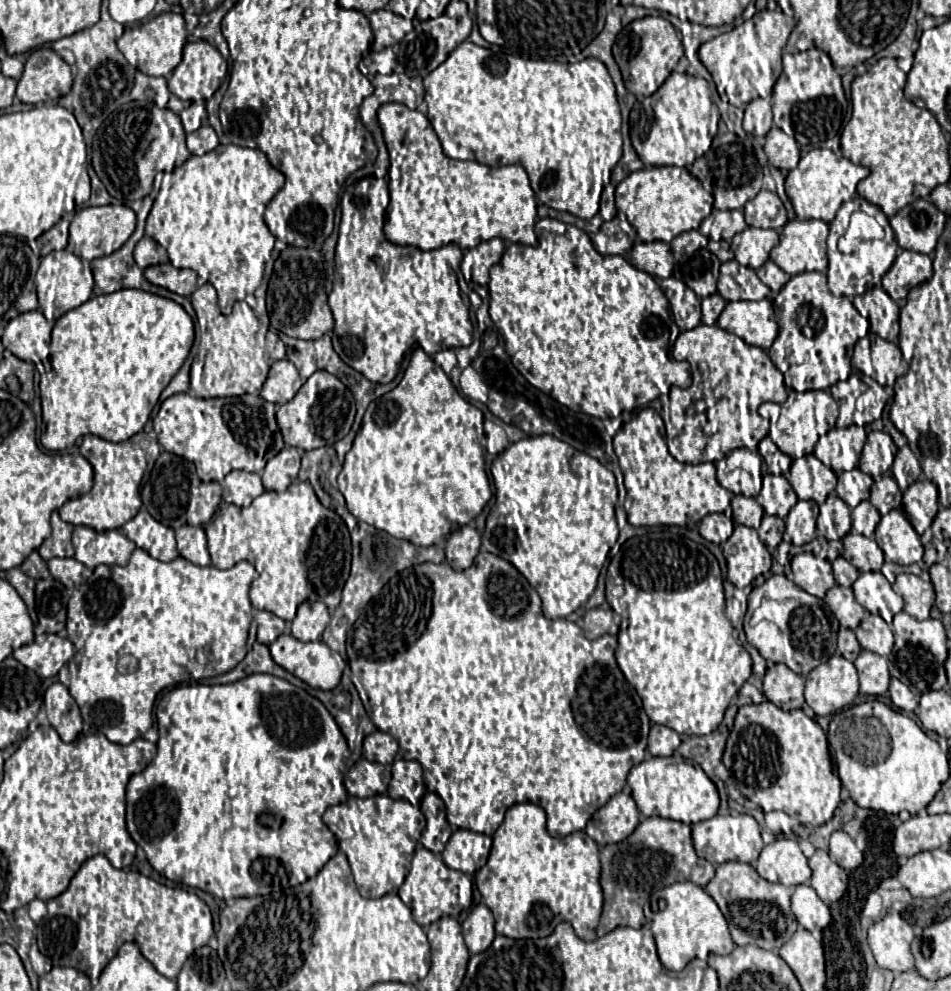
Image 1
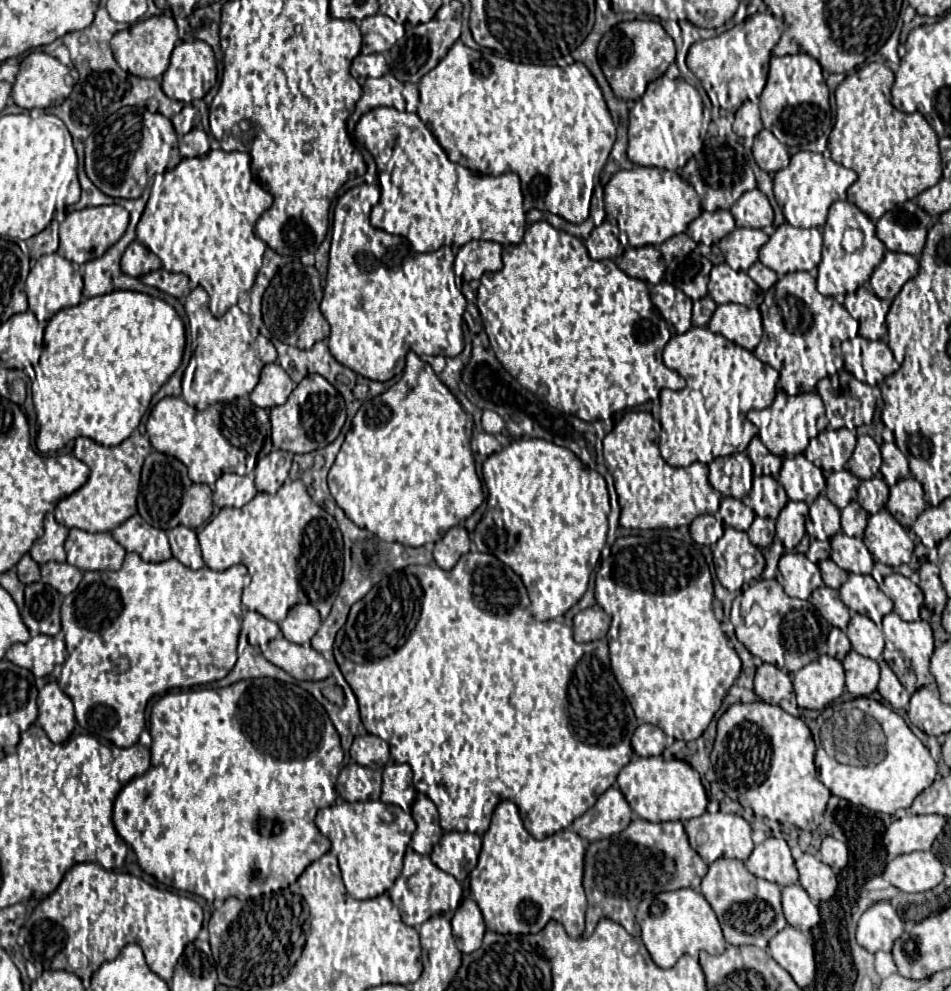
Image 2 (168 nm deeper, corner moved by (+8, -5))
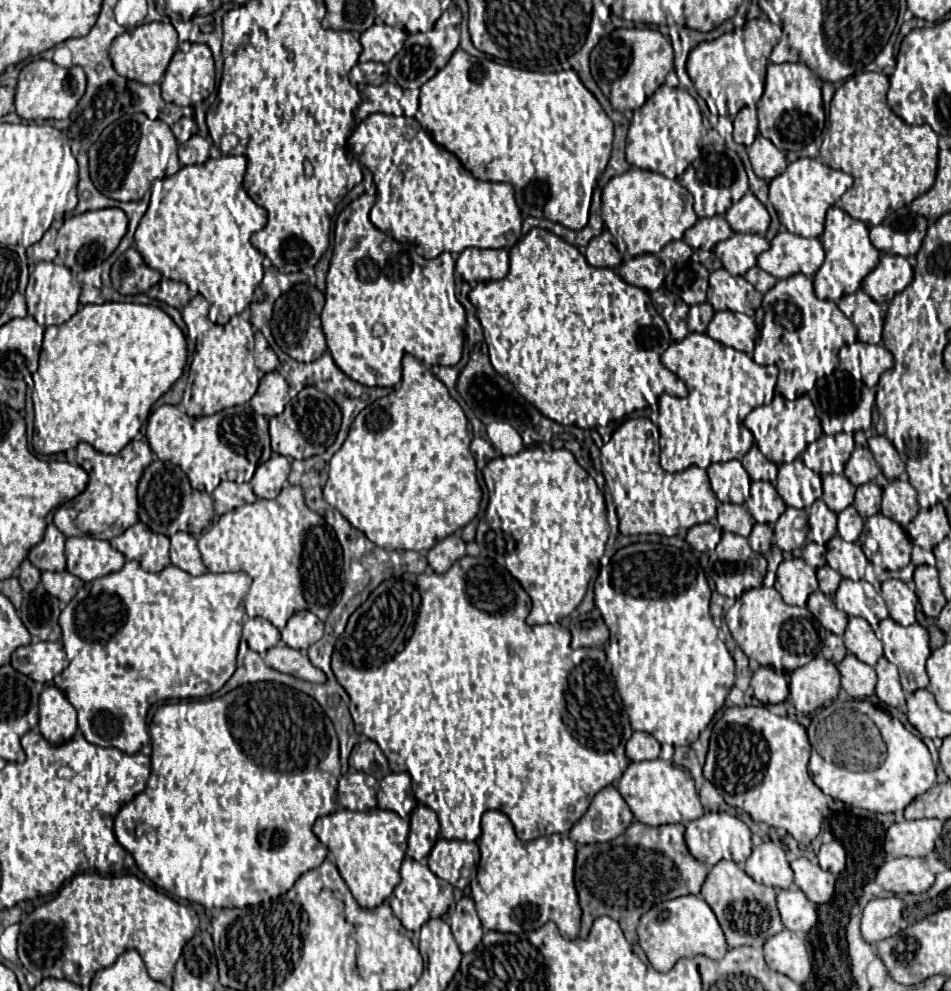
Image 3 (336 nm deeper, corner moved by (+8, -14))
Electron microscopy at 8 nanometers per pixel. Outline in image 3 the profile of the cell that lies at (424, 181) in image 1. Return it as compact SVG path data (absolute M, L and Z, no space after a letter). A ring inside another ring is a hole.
M380 112L368 116L364 122L358 124L358 128L348 138L348 152L352 152L352 156L360 164L364 164L374 176L378 188L376 204L370 210L370 218L374 226L390 234L398 242L420 246L424 258L436 258L442 252L460 254L470 246L510 248L518 242L522 216L514 200L514 188L506 182L484 182L474 178L460 164L460 160L446 148L438 146L432 140L432 136L426 130L422 130L414 118L388 116Z

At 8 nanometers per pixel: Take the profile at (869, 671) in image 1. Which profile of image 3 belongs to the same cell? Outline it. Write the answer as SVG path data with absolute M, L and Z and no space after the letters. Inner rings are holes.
M846 654L846 658L838 664L838 670L840 670L842 688L850 698L866 698L874 694L876 670L872 666L860 662L852 654Z

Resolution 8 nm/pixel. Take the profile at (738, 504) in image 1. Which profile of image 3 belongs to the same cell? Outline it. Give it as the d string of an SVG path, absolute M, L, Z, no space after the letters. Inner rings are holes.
M718 504L718 526L726 532L734 532L740 536L748 536L752 526L754 526L754 518L750 516L750 512L746 510L746 506L738 506L738 504Z

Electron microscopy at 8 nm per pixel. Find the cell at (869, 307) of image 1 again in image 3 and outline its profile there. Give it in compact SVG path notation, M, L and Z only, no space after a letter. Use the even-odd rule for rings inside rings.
M862 289L843 297L838 307L853 322L858 340L878 344L882 340L884 316L881 306Z

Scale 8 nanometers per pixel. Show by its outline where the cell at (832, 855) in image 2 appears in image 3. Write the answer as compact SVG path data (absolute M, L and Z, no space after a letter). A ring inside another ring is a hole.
M832 840L832 842L820 846L818 860L820 860L822 870L828 870L832 874L840 874L845 869L846 851L838 840Z

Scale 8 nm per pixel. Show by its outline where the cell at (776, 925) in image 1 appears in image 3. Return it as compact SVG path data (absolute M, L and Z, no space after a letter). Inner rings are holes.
M720 860L706 876L706 882L702 884L700 896L708 902L708 906L714 910L724 934L726 942L732 948L738 946L754 946L762 948L762 944L774 936L774 932L780 932L782 920L776 908L776 892L770 886L754 882L736 862L732 860Z

